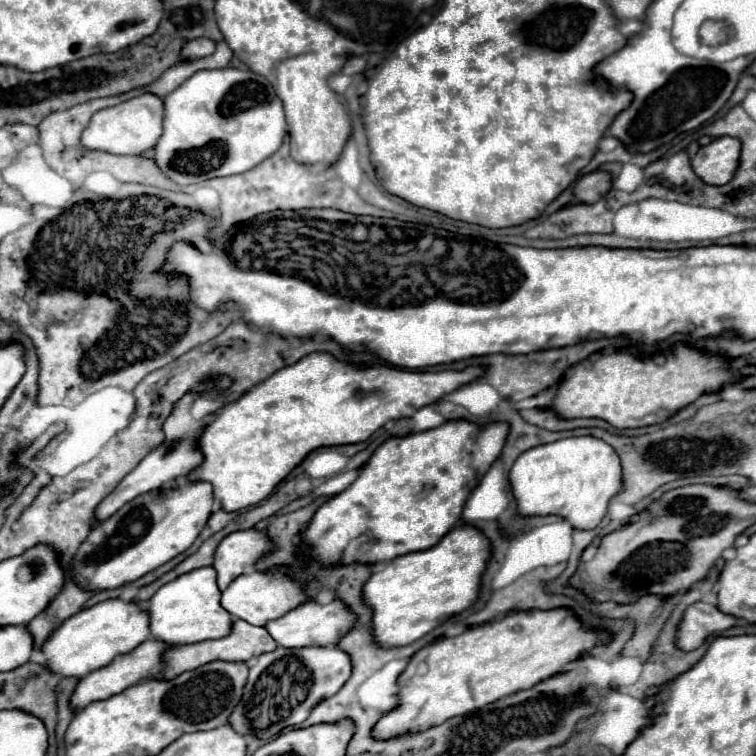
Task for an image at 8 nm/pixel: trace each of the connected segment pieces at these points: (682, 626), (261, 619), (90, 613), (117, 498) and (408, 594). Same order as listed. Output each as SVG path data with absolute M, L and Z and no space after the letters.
M695 602L685 608L683 618L677 626L675 646L681 650L695 650L703 644L709 634L723 632L735 624L735 618L729 614L721 614L715 604L709 602Z
M273 568L269 572L253 572L247 576L245 574L237 576L221 594L221 606L233 618L245 620L253 626L265 626L265 622L277 620L281 618L281 614L287 614L289 610L303 604L305 598L301 598L301 594L305 594L305 590L297 582L293 582L283 568Z
M115 598L99 602L67 618L43 642L41 654L45 658L49 674L79 680L89 674L89 670L97 670L105 666L105 662L113 662L115 654L125 654L125 650L133 650L133 646L137 646L137 642L145 642L145 638L149 638L149 622L145 622L141 606Z
M185 394L185 398L181 398L181 402L177 402L177 406L173 408L173 414L165 420L163 424L163 430L165 430L165 442L161 444L159 450L147 454L139 466L129 472L119 484L117 488L105 496L93 516L95 516L95 522L105 522L109 516L113 516L123 504L127 504L129 500L137 498L139 494L145 494L145 492L151 492L151 490L157 490L161 486L167 486L179 478L183 478L185 474L189 474L189 470L193 470L193 466L197 466L197 462L201 462L201 454L197 454L197 434L201 434L201 430L205 428L205 422L211 420L213 414L207 414L205 418L201 418L199 422L191 416L191 406L193 402L199 398L199 394Z
M457 524L439 540L439 544L435 544L431 548L419 550L419 552L409 552L409 554L397 556L389 562L377 564L373 568L371 578L365 582L365 586L361 590L363 604L367 608L371 608L373 642L381 648L407 646L407 644L423 638L425 634L429 634L433 628L437 628L437 624L441 620L467 610L477 600L479 580L489 562L489 556L491 556L489 540L477 528L467 526L467 524Z

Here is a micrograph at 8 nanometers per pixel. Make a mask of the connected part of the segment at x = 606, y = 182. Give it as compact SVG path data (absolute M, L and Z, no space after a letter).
M607 172L585 174L573 184L573 196L577 202L583 204L595 204L609 190L611 190L611 176Z

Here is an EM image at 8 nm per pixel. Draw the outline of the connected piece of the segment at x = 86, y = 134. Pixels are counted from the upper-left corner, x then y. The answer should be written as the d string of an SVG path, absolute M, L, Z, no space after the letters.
M141 94L119 106L99 110L81 134L81 144L89 150L109 154L143 154L151 150L161 136L161 98L155 94Z

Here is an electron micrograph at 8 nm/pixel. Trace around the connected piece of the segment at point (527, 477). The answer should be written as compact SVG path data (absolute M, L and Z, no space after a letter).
M565 438L521 454L509 470L509 484L519 516L555 514L577 530L591 530L605 516L611 496L621 490L621 464L615 450L599 438Z

